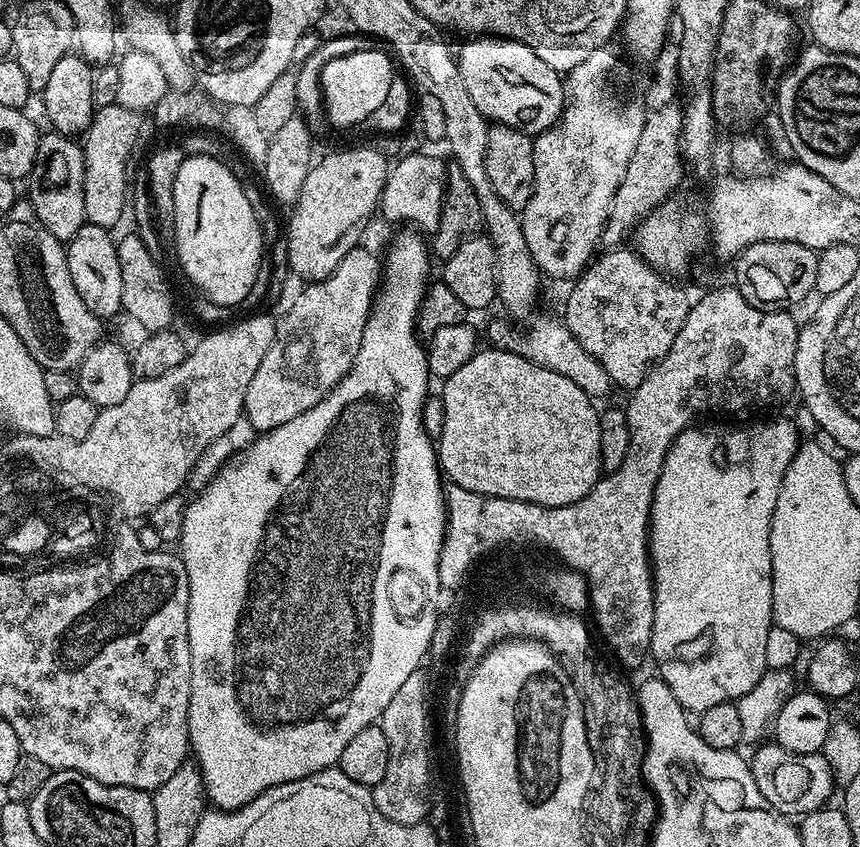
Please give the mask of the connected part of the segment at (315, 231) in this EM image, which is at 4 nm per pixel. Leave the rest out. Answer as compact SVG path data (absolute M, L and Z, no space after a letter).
M344 148L341 150L341 152L332 152L332 153L331 152L332 151L329 151L327 154L324 154L324 155L329 154L329 156L324 156L321 158L321 160L319 157L319 159L317 159L315 163L313 163L311 170L309 170L308 173L306 174L306 182L302 184L302 190L298 194L298 198L296 199L295 204L291 205L291 208L290 208L290 212L292 212L292 217L290 217L288 220L288 264L290 266L288 268L290 269L290 272L292 274L300 276L301 279L305 282L319 282L327 278L327 276L329 276L330 274L334 274L334 270L342 262L342 258L346 258L346 254L348 253L348 251L350 251L351 248L357 247L357 245L361 243L360 235L363 234L364 227L366 227L367 224L371 222L372 215L374 214L377 215L378 205L380 202L380 195L384 193L384 184L388 181L388 173L390 171L390 160L387 160L387 158L384 157L383 154L380 153L378 149L376 148Z

